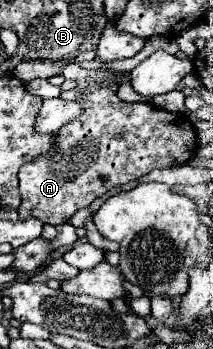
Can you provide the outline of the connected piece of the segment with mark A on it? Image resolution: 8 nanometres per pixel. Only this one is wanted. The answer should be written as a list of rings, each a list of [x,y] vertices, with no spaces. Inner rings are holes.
[[[87,70],[87,76],[77,76],[75,82],[77,90],[87,90],[77,98],[83,104],[83,112],[55,134],[51,152],[27,162],[19,170],[19,190],[23,196],[17,210],[19,220],[39,218],[45,224],[63,224],[111,188],[139,180],[155,168],[181,166],[197,152],[197,130],[187,114],[167,112],[145,102],[123,102],[117,98],[117,92],[99,86],[107,82],[121,84],[117,72]]]

